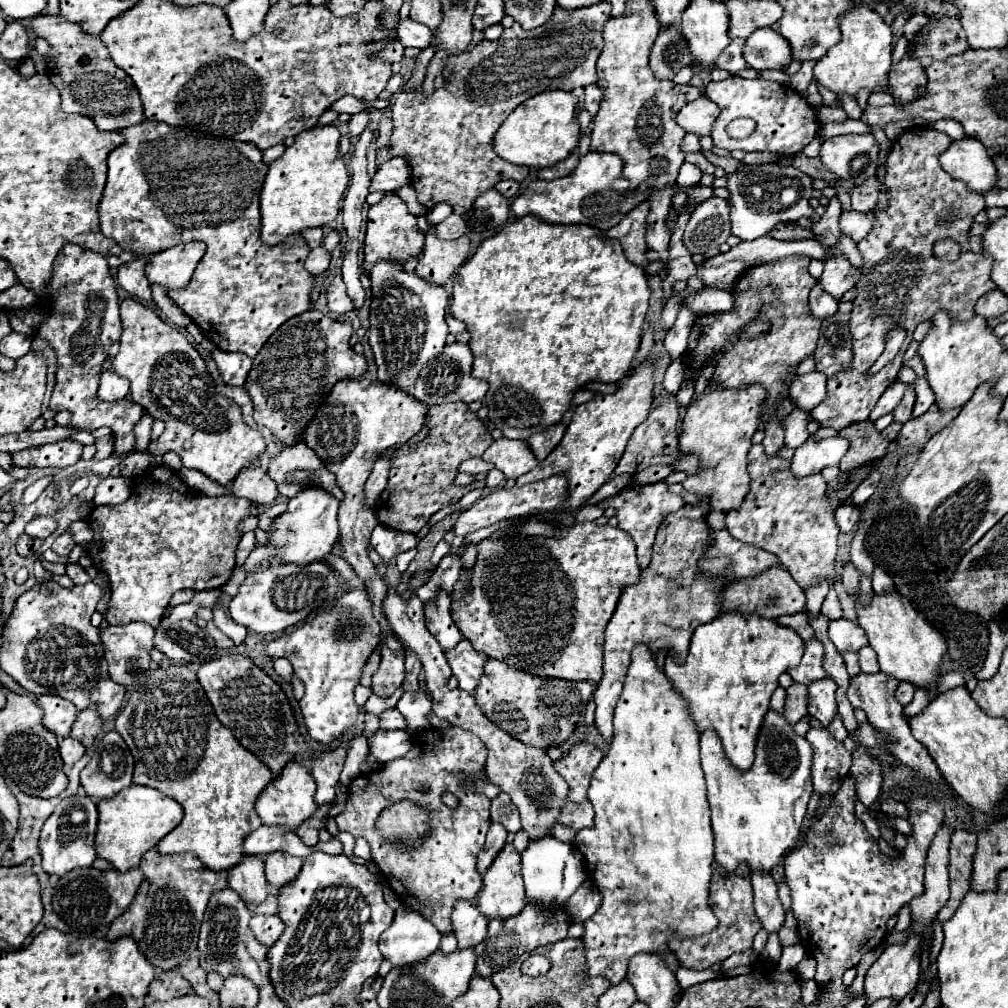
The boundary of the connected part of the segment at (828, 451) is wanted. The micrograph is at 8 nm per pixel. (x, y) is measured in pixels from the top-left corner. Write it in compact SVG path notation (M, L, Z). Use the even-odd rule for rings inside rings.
M830 437L822 441L808 439L800 445L792 457L792 473L796 479L822 473L826 467L836 467L844 453L848 451L848 441L842 437Z

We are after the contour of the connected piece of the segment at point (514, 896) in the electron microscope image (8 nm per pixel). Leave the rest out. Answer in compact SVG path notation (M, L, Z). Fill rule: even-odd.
M508 843L484 873L484 889L476 897L476 907L486 919L510 919L524 905L520 853Z

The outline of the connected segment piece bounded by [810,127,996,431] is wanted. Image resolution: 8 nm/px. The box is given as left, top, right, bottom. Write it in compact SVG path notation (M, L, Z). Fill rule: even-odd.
M914 127L902 133L888 153L888 173L884 181L890 191L888 207L884 211L874 209L876 223L858 243L864 267L856 283L856 299L850 317L854 361L848 371L828 379L826 399L810 413L822 427L840 431L852 423L866 421L880 395L896 381L902 355L912 341L916 325L932 319L938 311L946 311L954 321L968 321L974 317L976 299L996 289L990 279L992 257L968 249L968 231L974 215L986 207L984 197L976 197L976 193L968 193L960 181L952 181L938 161L940 153L944 153L950 143L952 139L936 129ZM940 239L954 239L962 245L956 261L944 261L934 255L934 243ZM892 327L902 327L906 331L902 349L880 373L866 377L866 369L882 355Z

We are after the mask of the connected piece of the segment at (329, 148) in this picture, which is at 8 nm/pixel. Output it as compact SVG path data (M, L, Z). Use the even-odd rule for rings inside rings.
M334 125L312 127L310 131L300 133L294 145L286 147L284 155L278 157L274 163L270 163L270 169L262 187L262 197L260 197L260 215L262 215L260 239L266 245L278 245L292 233L300 233L308 227L324 227L336 219L350 185L348 167L338 155L338 139L340 139L340 131Z

